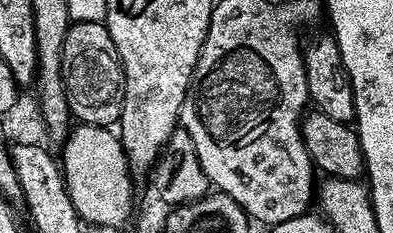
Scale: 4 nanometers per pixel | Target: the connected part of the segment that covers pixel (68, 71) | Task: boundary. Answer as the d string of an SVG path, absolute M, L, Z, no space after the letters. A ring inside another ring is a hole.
M102 21L70 23L67 38L63 38L61 77L74 121L102 126L113 126L120 121L125 97L125 71L115 50L115 42L111 42L111 34Z

